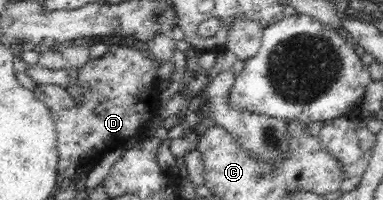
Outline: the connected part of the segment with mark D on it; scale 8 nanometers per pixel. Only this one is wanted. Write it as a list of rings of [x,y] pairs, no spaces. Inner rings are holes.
[[[109,45],[106,53],[97,58],[91,59],[81,67],[72,70],[74,83],[82,88],[84,99],[80,104],[75,104],[73,98],[65,88],[52,85],[37,85],[33,90],[35,97],[39,98],[50,111],[55,122],[57,134],[56,148],[59,152],[58,175],[59,181],[71,180],[79,167],[84,165],[85,159],[94,155],[103,156],[108,151],[123,147],[124,143],[133,138],[138,131],[147,130],[152,119],[158,115],[158,95],[160,90],[157,87],[157,68],[159,63],[152,60],[146,53],[130,46]]]

